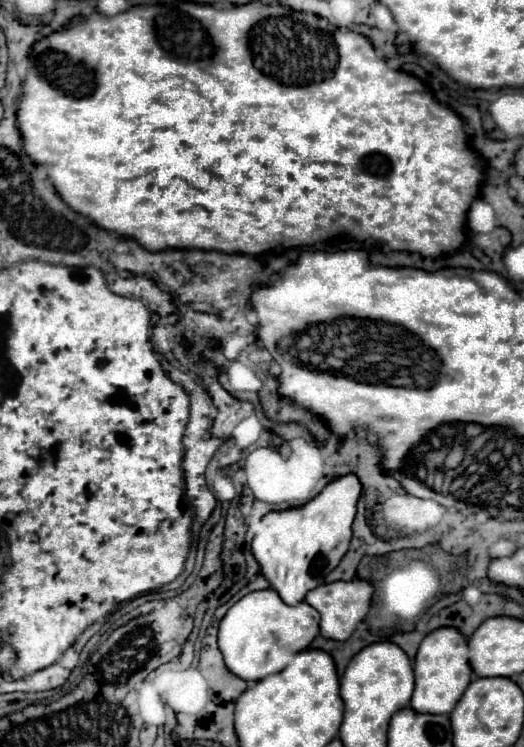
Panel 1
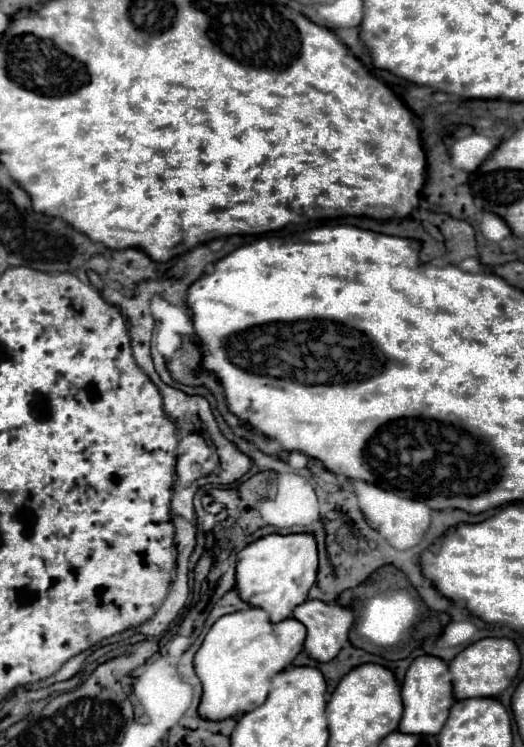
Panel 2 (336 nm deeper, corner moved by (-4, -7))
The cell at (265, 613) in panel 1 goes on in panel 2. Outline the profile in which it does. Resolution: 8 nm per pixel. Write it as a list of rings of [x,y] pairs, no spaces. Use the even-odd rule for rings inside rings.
[[[257,607],[217,619],[193,659],[193,667],[203,685],[203,695],[197,707],[199,717],[207,721],[221,721],[259,707],[267,697],[263,685],[297,657],[303,649],[305,633],[305,625],[297,619],[271,623],[267,613]]]

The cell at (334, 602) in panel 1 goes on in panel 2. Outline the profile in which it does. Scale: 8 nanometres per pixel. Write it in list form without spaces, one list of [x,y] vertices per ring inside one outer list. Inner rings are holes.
[[[323,601],[301,603],[293,609],[293,617],[307,627],[303,651],[319,663],[327,663],[337,657],[355,619],[349,609]]]

